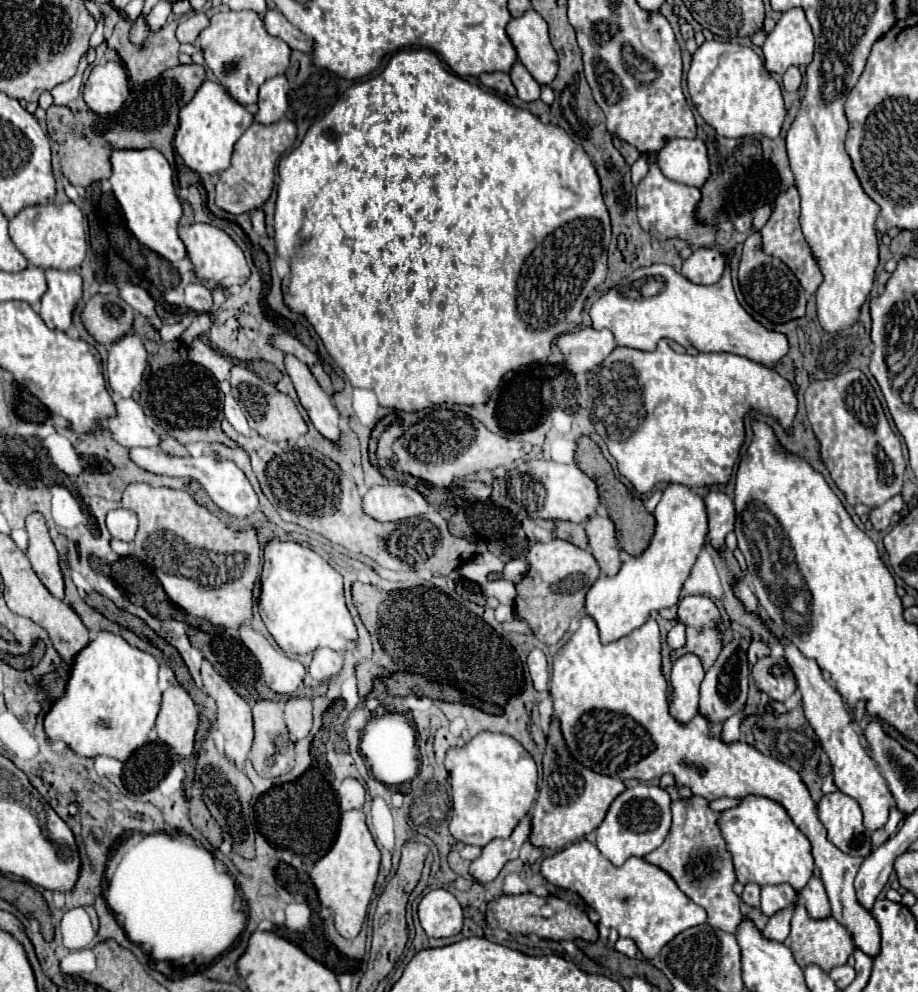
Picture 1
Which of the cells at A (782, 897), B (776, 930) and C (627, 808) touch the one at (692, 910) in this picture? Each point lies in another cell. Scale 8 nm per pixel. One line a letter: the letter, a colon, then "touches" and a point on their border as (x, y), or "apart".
A: apart
B: apart
C: touches (610, 861)

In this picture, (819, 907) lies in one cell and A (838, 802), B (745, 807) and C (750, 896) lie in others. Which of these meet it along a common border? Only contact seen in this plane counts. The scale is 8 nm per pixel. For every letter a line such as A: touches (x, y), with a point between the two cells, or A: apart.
A: apart
B: touches (807, 883)
C: apart

